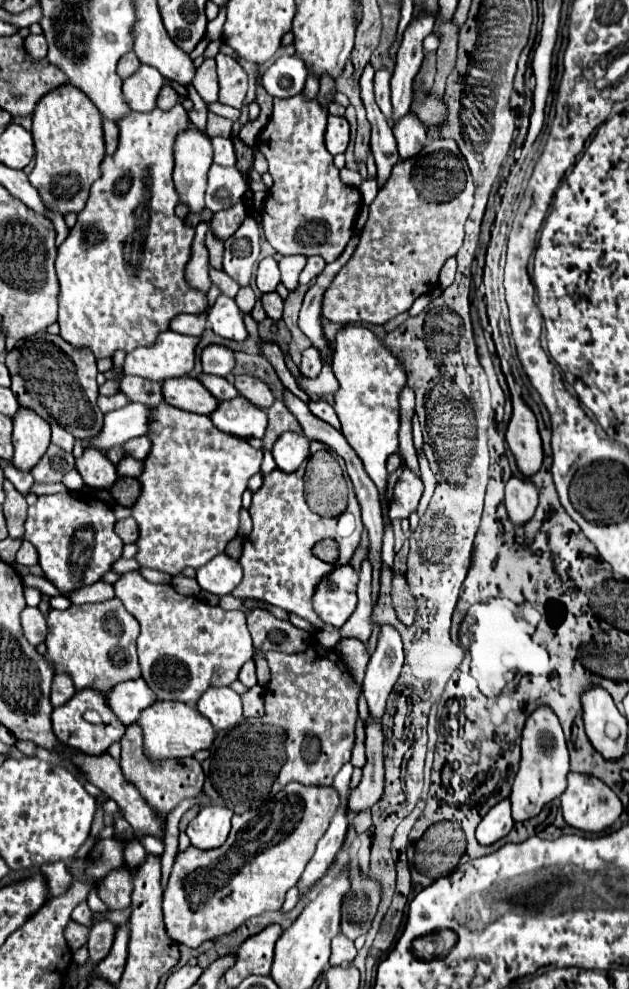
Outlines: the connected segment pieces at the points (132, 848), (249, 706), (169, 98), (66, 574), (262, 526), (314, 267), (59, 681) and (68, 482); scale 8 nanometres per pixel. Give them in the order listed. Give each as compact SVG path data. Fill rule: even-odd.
M134 838L126 842L123 854L128 868L145 863L145 859L147 859L147 851L145 851L145 847Z
M255 685L251 687L247 693L241 695L243 699L243 716L244 717L261 717L263 711L263 697L265 697L265 689Z
M163 85L161 91L159 91L159 97L157 97L157 107L163 109L163 111L169 111L169 109L175 107L177 101L179 101L177 91L171 85Z
M77 493L43 495L29 507L25 539L37 549L39 567L43 569L45 579L67 597L81 587L101 581L121 557L123 541L113 531L115 521L113 509L99 499L81 497Z
M307 459L291 475L283 475L279 469L271 471L263 477L261 489L253 493L249 507L253 531L245 541L249 549L245 549L243 545L243 553L239 557L239 563L243 567L243 581L233 589L233 597L259 599L307 619L317 629L325 629L325 623L315 613L311 599L321 579L331 573L331 565L317 559L311 549L317 541L331 537L339 543L339 563L349 563L355 549L359 547L365 527L355 495L349 495L347 511L343 513L343 519L335 519L335 523L331 523L331 519L319 519L319 515L311 515L303 491L306 465Z
M319 257L307 259L307 265L305 265L305 269L303 269L301 277L299 277L301 285L309 285L323 271L323 267L325 267L325 261L323 259L319 259Z
M59 673L53 677L53 693L51 693L51 703L53 707L59 707L63 703L67 703L75 693L73 681L67 673Z
M74 468L66 473L61 481L70 491L81 492L86 485L84 484L78 471Z

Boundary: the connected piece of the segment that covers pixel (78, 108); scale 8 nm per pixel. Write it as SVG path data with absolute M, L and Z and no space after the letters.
M63 85L47 93L35 107L31 133L37 155L29 181L39 191L47 209L67 215L79 213L85 207L91 185L101 177L99 165L105 157L101 123L99 109L75 85Z

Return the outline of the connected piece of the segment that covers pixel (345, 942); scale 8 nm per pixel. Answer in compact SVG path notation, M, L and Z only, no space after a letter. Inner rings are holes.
M341 933L335 935L335 939L331 941L331 959L329 959L329 965L335 967L335 965L349 965L353 959L355 959L355 945L351 939L343 937Z

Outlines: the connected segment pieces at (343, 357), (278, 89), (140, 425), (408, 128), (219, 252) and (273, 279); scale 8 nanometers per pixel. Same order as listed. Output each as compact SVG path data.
M345 325L335 337L335 357L331 369L339 381L333 401L335 413L341 421L341 433L359 455L367 475L383 495L389 475L385 469L387 457L399 451L399 393L407 385L405 367L401 359L375 337L373 331L359 325Z
M297 55L277 59L261 75L261 83L265 91L271 97L281 97L281 99L299 95L305 87L305 81L307 81L307 69L305 69L305 63Z
M129 403L127 407L115 409L105 415L103 431L91 443L99 449L123 445L133 437L147 435L151 421L153 421L153 407L147 407L143 403Z
M407 113L407 117L403 117L393 127L393 135L397 139L397 151L399 151L401 159L415 157L427 143L425 129L421 127L419 119L413 113Z
M211 229L207 231L207 237L209 237L209 245L207 245L207 251L209 251L209 263L215 267L215 269L221 269L221 257L223 257L223 241L217 239Z
M273 257L263 259L259 263L259 269L257 269L257 287L259 287L259 291L261 293L273 293L279 283L281 283L281 279L279 279L277 261Z

